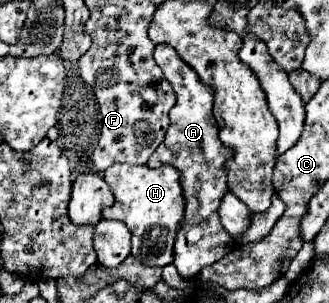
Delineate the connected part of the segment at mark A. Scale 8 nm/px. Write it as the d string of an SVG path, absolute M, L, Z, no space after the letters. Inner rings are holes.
M156 44L154 60L162 68L164 78L172 84L176 94L176 104L170 110L170 126L166 130L164 142L158 150L148 158L150 168L158 168L164 164L172 164L182 174L182 192L186 198L186 210L182 218L182 226L176 234L174 244L174 266L182 278L194 278L204 266L218 262L234 248L234 238L224 230L218 218L220 198L226 194L226 170L224 162L232 156L226 146L222 146L218 138L216 120L212 116L214 90L206 86L190 66L178 58L178 52L172 46Z

